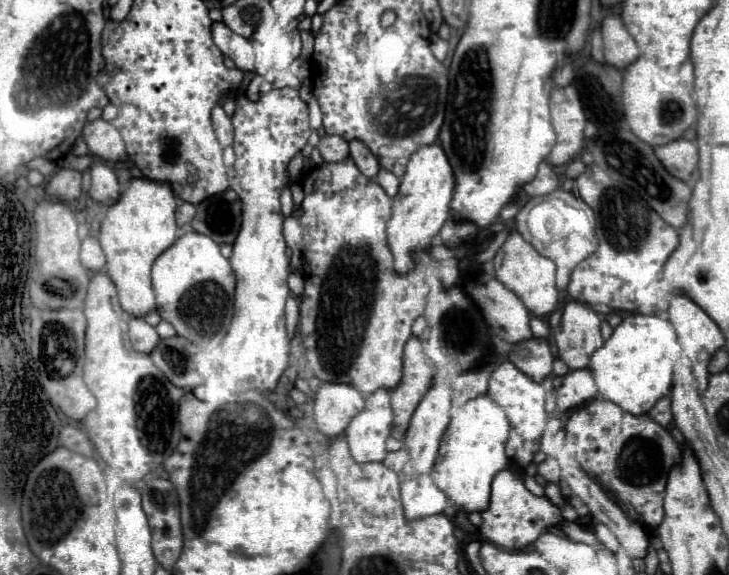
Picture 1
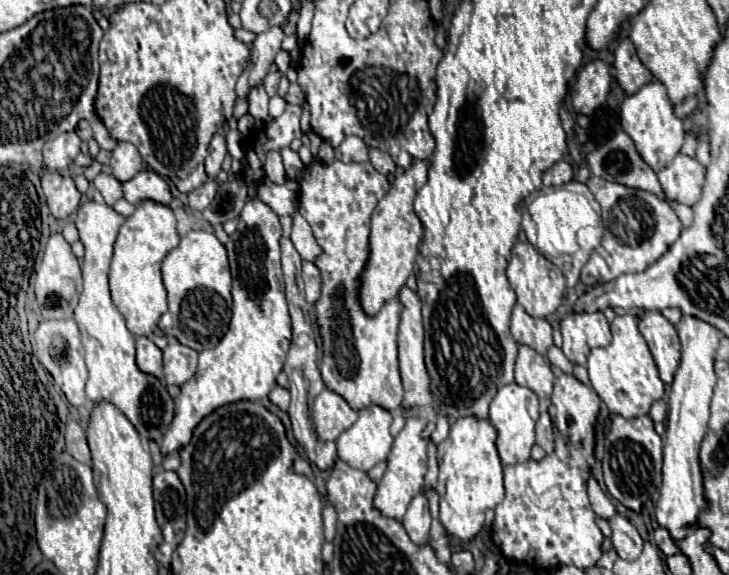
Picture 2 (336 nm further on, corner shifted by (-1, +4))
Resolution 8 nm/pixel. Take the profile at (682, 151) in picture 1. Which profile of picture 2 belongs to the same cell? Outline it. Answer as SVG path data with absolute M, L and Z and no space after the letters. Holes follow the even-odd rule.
M678 154L672 164L658 172L658 180L668 200L694 206L704 186L704 166L696 158Z

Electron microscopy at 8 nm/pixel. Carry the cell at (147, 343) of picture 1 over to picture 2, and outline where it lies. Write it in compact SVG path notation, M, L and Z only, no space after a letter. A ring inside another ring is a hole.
M146 336L136 338L136 364L146 374L162 376L162 350Z

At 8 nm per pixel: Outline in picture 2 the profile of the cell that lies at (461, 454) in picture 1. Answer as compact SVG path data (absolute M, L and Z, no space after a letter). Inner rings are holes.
M462 416L450 422L450 434L438 448L438 496L440 522L452 538L470 540L484 526L484 512L496 508L504 500L502 462L496 448L496 428L488 418Z

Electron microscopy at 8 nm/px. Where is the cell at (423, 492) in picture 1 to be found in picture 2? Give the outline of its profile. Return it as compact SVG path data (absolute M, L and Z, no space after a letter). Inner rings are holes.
M424 492L416 494L402 518L402 524L416 544L426 544L428 542L428 532L430 532L430 510L428 510L428 498Z

